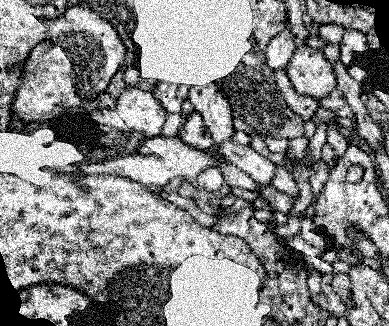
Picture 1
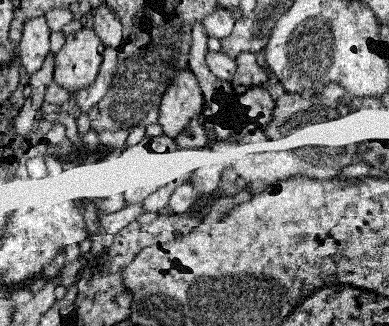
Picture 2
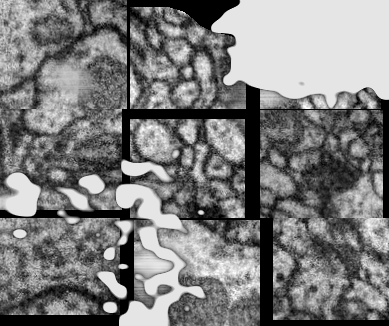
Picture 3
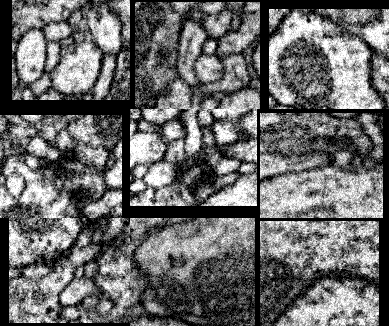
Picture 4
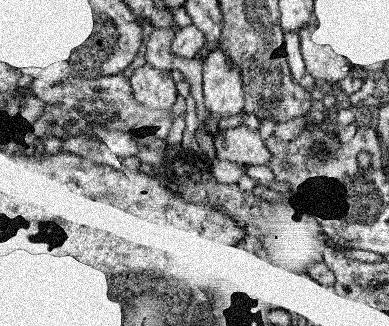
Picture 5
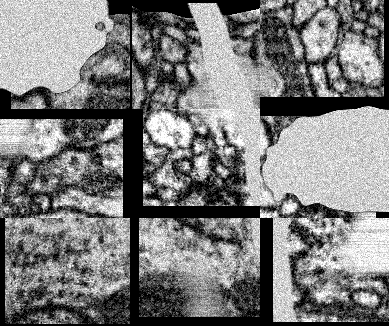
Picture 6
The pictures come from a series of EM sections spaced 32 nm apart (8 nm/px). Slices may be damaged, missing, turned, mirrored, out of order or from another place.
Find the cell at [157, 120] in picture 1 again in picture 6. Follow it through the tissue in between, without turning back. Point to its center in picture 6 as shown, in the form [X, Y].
[170, 131]

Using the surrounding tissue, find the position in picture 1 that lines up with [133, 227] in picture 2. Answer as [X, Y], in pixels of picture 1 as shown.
[261, 205]

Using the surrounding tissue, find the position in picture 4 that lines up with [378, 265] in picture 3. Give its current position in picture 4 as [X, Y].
[63, 263]

